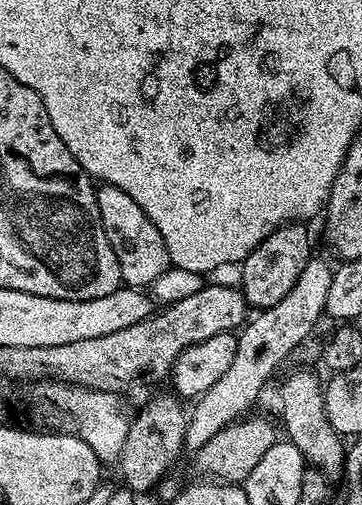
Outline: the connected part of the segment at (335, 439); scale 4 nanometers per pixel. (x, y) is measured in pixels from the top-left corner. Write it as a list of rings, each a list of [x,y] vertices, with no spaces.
[[[299,368],[292,376],[287,376],[283,380],[283,385],[279,388],[279,400],[283,403],[283,424],[281,420],[281,428],[287,431],[286,439],[293,445],[297,446],[297,450],[301,450],[304,461],[312,468],[320,468],[328,478],[339,478],[343,475],[343,461],[345,459],[345,440],[339,433],[333,430],[333,426],[329,422],[329,418],[325,414],[325,406],[323,405],[323,389],[324,385],[319,384],[319,380],[307,368]]]

